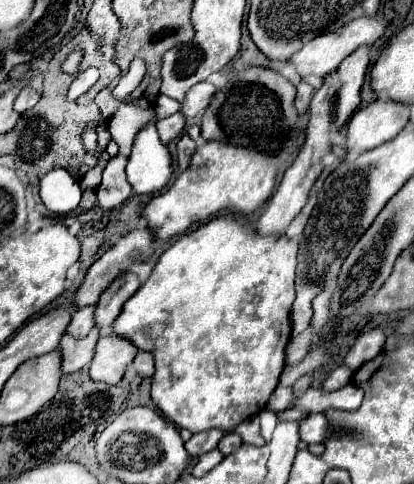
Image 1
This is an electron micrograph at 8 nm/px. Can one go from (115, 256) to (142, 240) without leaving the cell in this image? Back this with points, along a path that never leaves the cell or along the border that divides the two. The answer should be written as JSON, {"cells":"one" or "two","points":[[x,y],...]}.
{"cells":"one","points":[[130,246]]}

